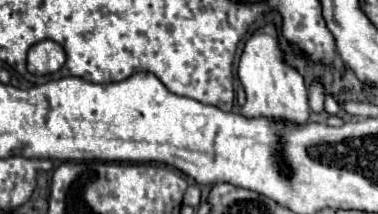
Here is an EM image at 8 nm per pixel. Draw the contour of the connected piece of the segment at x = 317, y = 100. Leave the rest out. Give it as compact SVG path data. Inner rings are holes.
M313 83L309 87L309 107L313 113L323 111L323 87L319 83Z

